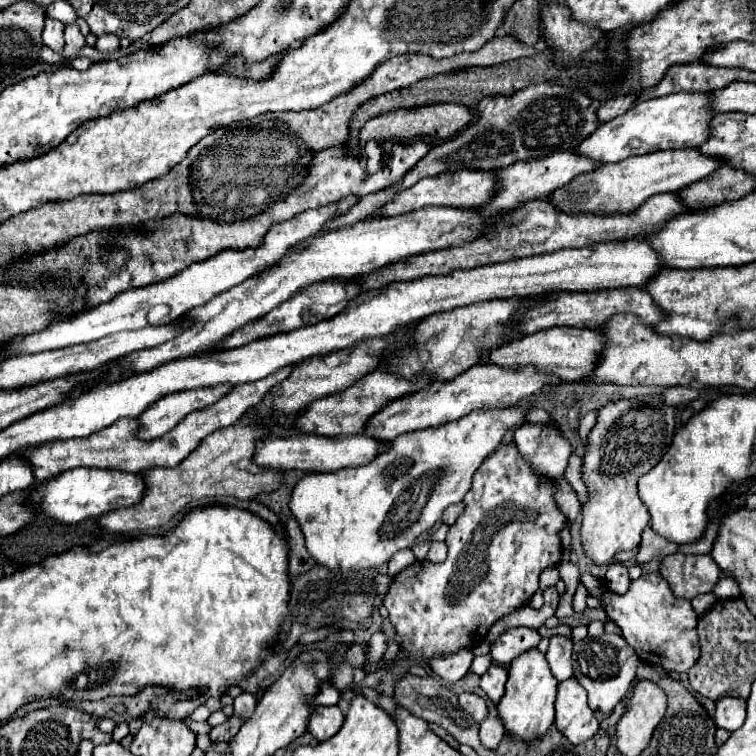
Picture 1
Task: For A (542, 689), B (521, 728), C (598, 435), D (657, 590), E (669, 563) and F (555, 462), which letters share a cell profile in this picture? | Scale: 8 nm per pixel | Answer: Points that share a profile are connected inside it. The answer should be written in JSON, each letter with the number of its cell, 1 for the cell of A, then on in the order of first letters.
{"A":1,"B":1,"C":2,"D":3,"E":4,"F":5}

